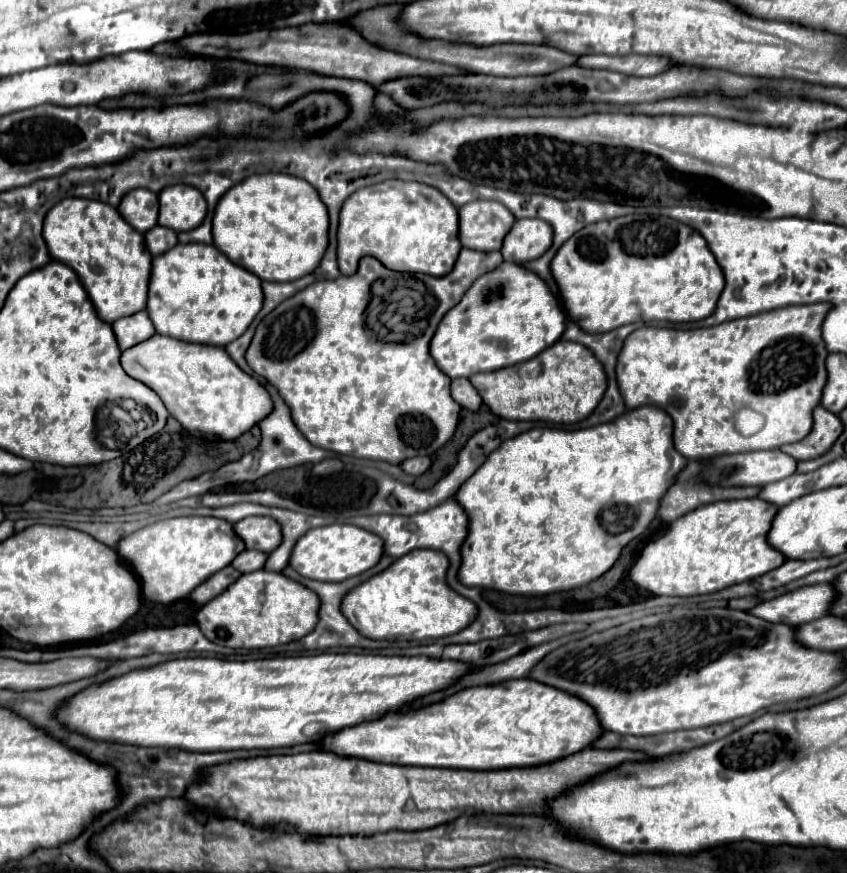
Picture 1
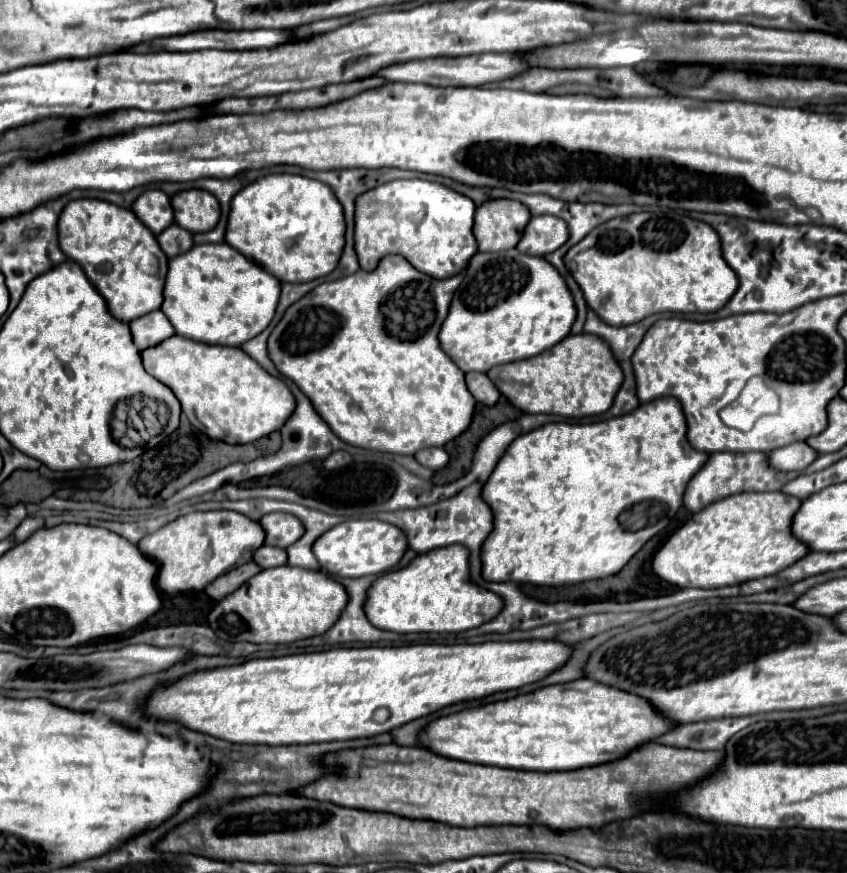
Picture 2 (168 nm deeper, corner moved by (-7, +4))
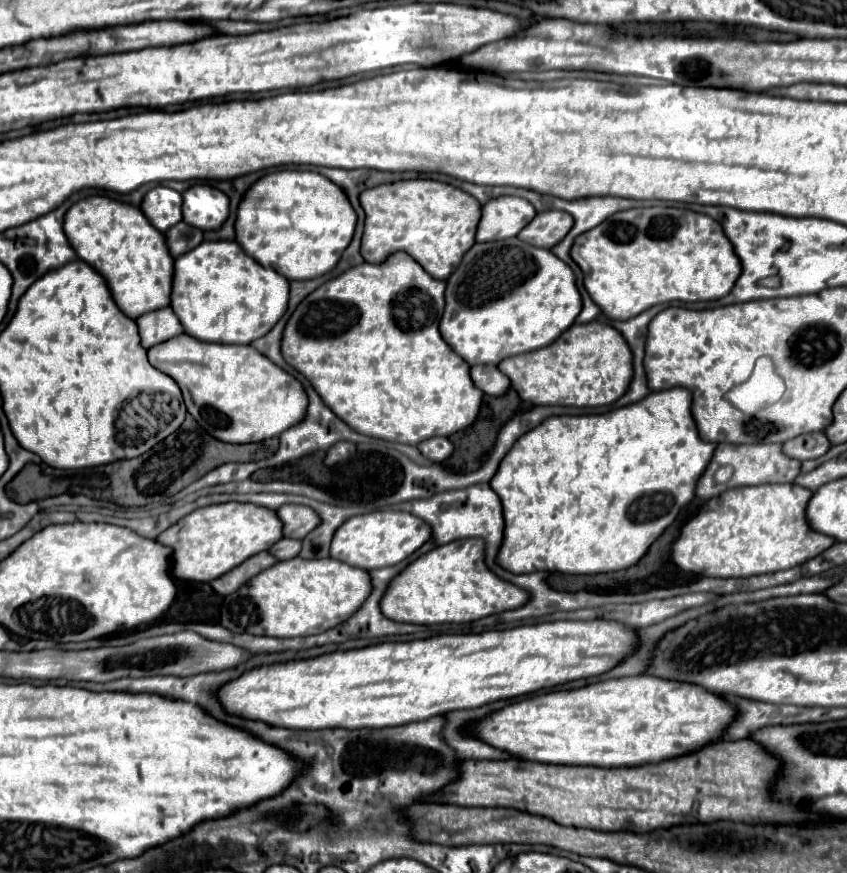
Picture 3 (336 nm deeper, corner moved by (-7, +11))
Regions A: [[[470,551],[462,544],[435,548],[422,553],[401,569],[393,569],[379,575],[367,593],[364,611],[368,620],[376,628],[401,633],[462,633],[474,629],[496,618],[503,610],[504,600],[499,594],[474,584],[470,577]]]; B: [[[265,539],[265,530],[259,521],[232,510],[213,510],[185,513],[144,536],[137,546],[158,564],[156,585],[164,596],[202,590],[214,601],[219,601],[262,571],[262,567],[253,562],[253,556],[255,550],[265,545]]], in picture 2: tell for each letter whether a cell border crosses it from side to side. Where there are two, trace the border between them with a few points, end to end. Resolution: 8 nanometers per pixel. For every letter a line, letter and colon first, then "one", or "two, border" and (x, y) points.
A: one
B: two, border (252, 561), (222, 573), (205, 590)

